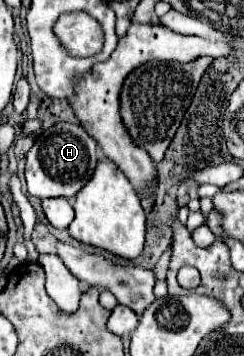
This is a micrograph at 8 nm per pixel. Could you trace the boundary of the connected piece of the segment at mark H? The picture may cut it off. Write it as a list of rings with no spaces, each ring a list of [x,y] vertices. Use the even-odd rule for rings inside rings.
[[[57,121],[49,129],[45,129],[41,135],[37,135],[33,147],[27,153],[25,163],[25,177],[27,177],[27,191],[29,195],[37,199],[49,199],[49,197],[75,197],[85,183],[93,177],[93,171],[97,167],[97,141],[77,123]]]

